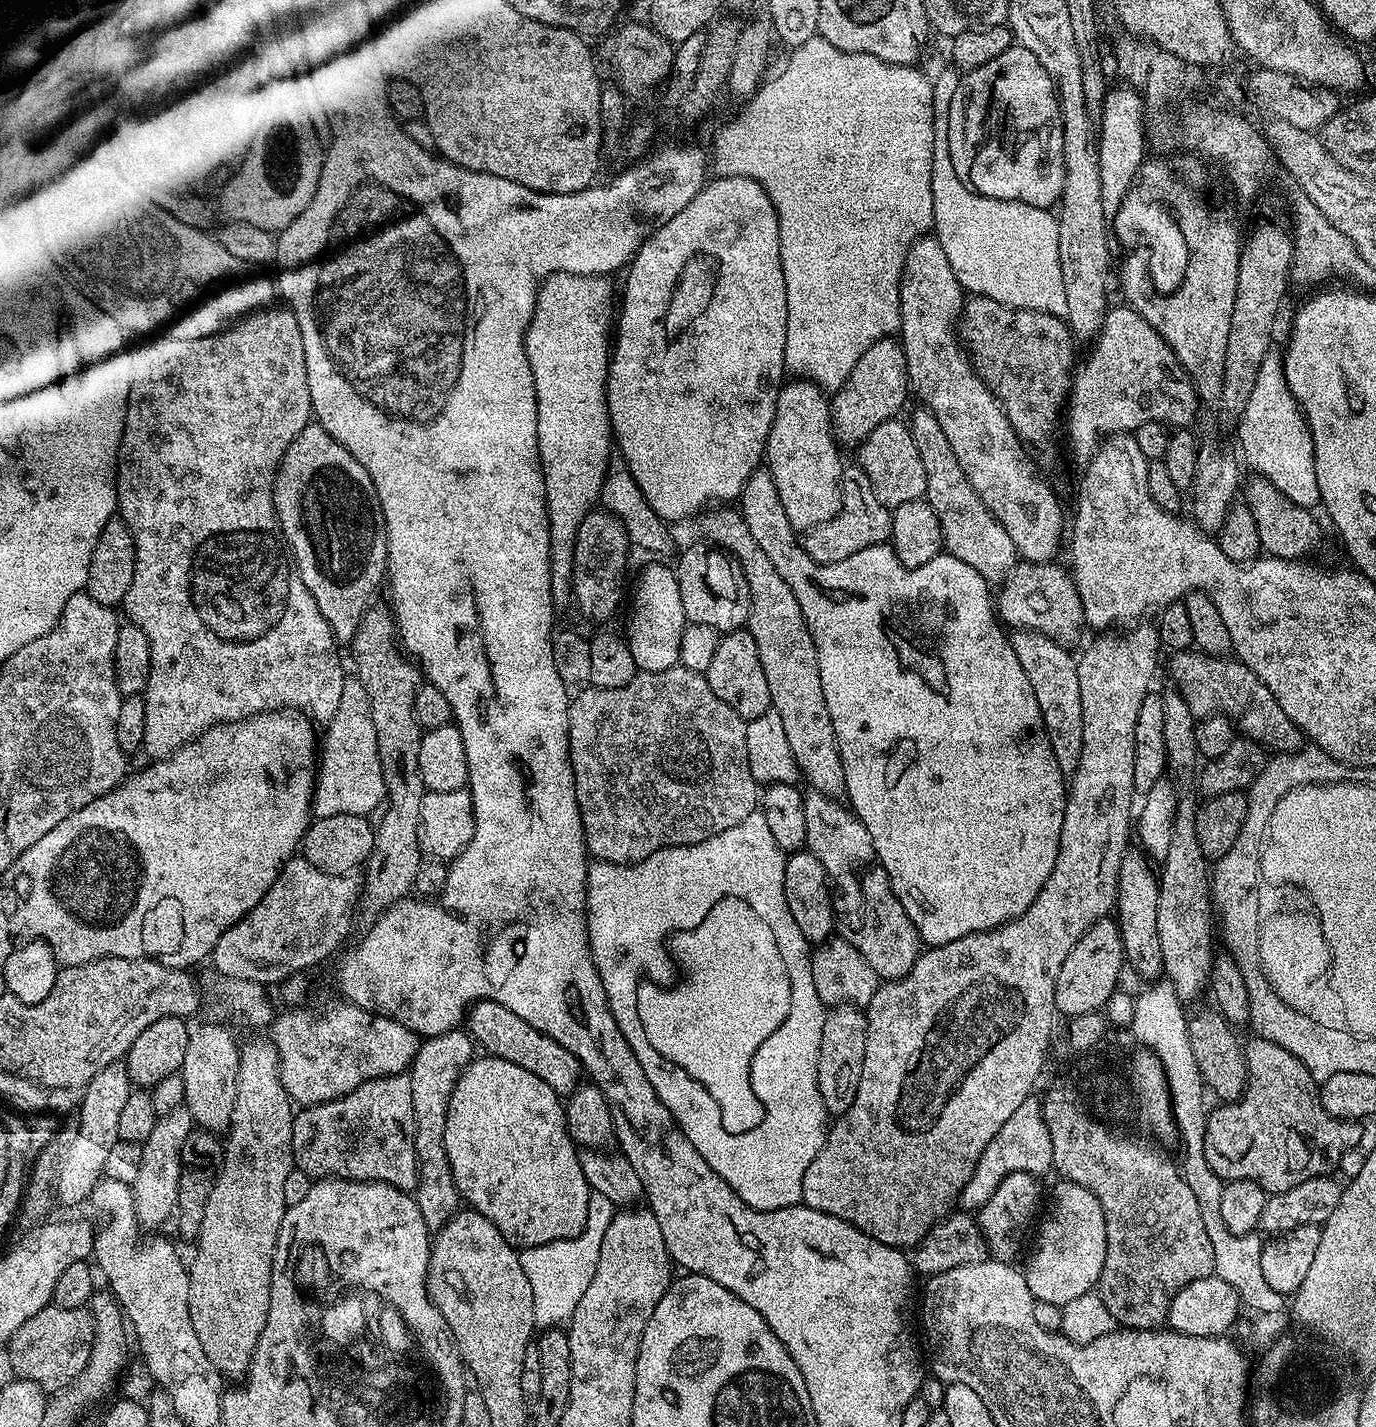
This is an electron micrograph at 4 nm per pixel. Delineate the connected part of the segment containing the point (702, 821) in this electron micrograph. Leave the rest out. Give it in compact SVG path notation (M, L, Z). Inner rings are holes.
M687 662L673 663L672 667L664 668L660 672L645 671L626 686L584 686L576 697L568 700L568 709L564 715L564 753L566 770L570 778L570 794L574 798L574 810L580 823L580 839L593 852L624 854L629 850L647 848L650 844L693 840L734 822L738 814L742 814L746 806L754 800L754 789L746 774L744 720L736 712L731 712L722 702L718 702L718 698L714 698L710 686L706 686L703 671Z

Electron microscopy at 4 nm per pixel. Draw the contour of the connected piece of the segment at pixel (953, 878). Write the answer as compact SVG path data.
M766 454L753 458L737 483L736 490L738 492L736 500L734 500L734 507L742 514L742 518L746 518L750 530L754 530L758 542L762 542L762 547L766 550L766 554L770 554L772 561L777 564L778 570L782 570L782 574L786 574L786 578L790 578L790 586L794 586L794 590L798 594L798 602L802 602L802 614L806 614L806 626L810 630L810 638L814 642L814 654L818 662L818 678L822 678L822 698L826 698L826 714L830 714L830 726L834 726L834 738L838 742L838 754L842 758L842 770L846 774L846 786L850 790L852 808L854 812L860 815L861 821L859 820L859 823L874 842L874 846L878 846L880 864L890 874L890 878L894 882L894 890L898 890L898 898L902 898L906 910L912 915L914 922L918 924L921 931L924 932L925 941L932 946L945 944L970 930L984 928L992 920L1027 902L1032 891L1038 886L1042 874L1046 874L1046 866L1050 866L1050 862L1054 858L1054 850L1058 842L1058 830L1064 813L1066 765L1060 761L1058 754L1054 754L1054 749L1050 747L1050 742L1046 739L1046 730L1042 730L1042 710L1038 706L1038 697L1034 694L1034 686L1030 686L1030 678L1026 678L1022 666L1018 666L1018 658L1014 658L1014 650L1010 650L1010 642L1006 642L1006 634L1002 634L1000 629L997 613L992 613L992 604L988 601L989 585L985 584L984 579L978 574L978 570L974 570L974 566L970 566L970 562L962 562L962 558L955 556L951 550L939 552L925 560L909 562L902 558L902 554L891 539L874 542L874 546L862 546L862 550L854 550L854 554L846 554L846 558L819 560L817 556L812 555L809 545L801 537L797 536L796 531L790 526L790 522L786 522L786 510L782 510L782 494L778 494L778 482L774 478L772 463Z

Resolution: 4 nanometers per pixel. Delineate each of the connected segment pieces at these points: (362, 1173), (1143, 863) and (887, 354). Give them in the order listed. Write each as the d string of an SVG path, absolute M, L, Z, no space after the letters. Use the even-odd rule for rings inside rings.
M400 1078L364 1083L360 1088L328 1104L301 1108L288 1118L289 1165L313 1181L337 1177L344 1180L386 1183L403 1189L411 1178L410 1130L408 1129L408 1085Z
M1137 827L1125 829L1120 843L1120 857L1116 863L1116 895L1114 907L1117 921L1122 924L1122 950L1127 975L1144 982L1161 979L1160 963L1160 903L1162 902L1162 874L1159 859L1150 860L1144 850Z
M881 342L865 347L846 370L846 374L827 393L824 409L824 429L832 452L841 465L847 466L861 455L874 433L891 424L901 415L904 395L910 392L908 366L899 347Z

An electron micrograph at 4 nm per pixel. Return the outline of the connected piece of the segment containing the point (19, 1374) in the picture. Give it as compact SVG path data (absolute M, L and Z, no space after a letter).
M49 1302L18 1325L18 1330L14 1330L2 1342L4 1368L12 1379L9 1381L20 1386L31 1386L40 1398L62 1390L62 1386L70 1382L70 1374L78 1370L90 1338L94 1316L86 1309L84 1304L58 1306Z

